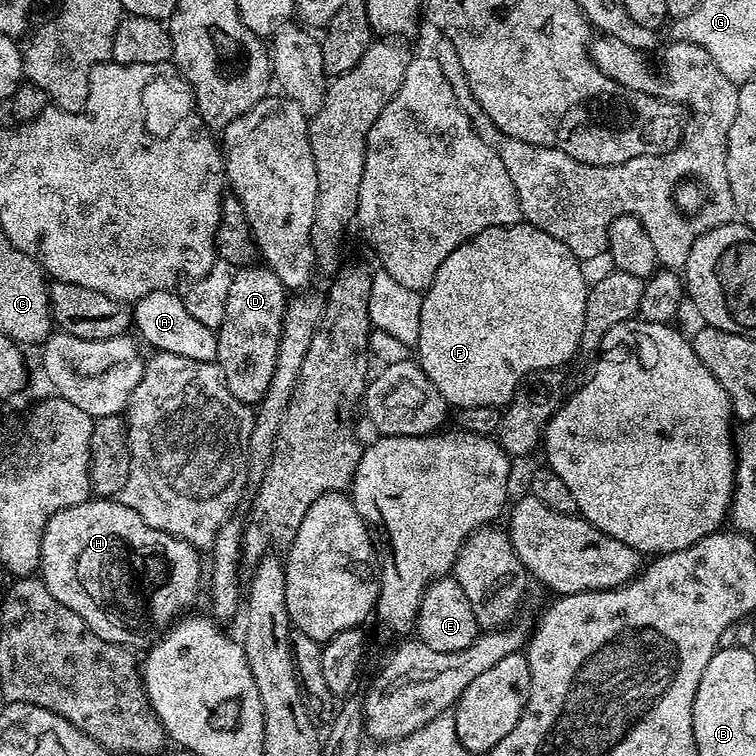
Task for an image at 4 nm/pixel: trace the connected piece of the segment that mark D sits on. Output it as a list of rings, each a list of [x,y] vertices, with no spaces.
[[[245,266],[233,271],[230,282],[230,295],[226,298],[226,318],[222,318],[222,326],[216,332],[218,342],[218,354],[216,360],[226,386],[234,398],[242,403],[255,406],[261,398],[270,390],[270,380],[274,378],[274,364],[278,358],[278,342],[282,334],[282,322],[284,312],[288,309],[290,299],[278,274],[274,274],[267,266]]]

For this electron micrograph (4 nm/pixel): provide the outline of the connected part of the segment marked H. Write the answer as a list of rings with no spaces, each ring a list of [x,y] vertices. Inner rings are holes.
[[[89,498],[83,500],[78,506],[61,508],[60,511],[52,516],[42,536],[38,572],[45,586],[50,590],[50,594],[54,594],[54,598],[58,598],[58,602],[62,602],[62,606],[70,606],[70,610],[74,610],[74,614],[78,614],[78,618],[82,618],[82,622],[86,622],[86,626],[90,626],[90,630],[94,630],[94,634],[98,634],[98,638],[106,638],[110,642],[123,644],[133,650],[139,650],[139,648],[147,650],[173,624],[177,623],[191,609],[188,607],[195,602],[196,595],[200,592],[200,556],[201,553],[193,544],[188,544],[184,540],[180,540],[177,536],[171,536],[162,530],[154,530],[154,526],[142,522],[142,518],[138,513],[130,510],[119,499]]]

